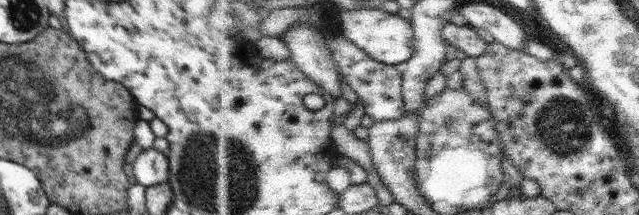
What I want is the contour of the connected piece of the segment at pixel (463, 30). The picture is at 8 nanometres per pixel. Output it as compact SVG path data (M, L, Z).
M454 21L447 23L443 28L443 38L447 39L449 44L453 44L468 53L468 57L481 57L489 50L490 42L479 33L479 28L465 24L459 26Z

